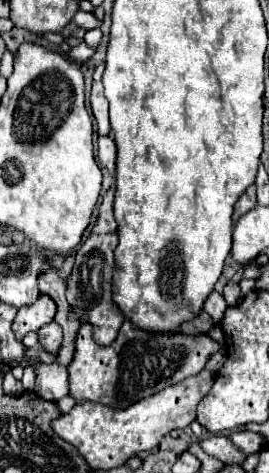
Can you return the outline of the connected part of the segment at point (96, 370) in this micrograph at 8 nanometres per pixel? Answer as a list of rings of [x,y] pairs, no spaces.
[[[126,320],[118,332],[118,338],[110,344],[110,346],[98,346],[92,338],[92,326],[82,322],[80,330],[78,330],[78,338],[76,338],[76,354],[74,360],[68,366],[68,374],[70,374],[70,396],[74,396],[78,402],[82,400],[90,400],[90,402],[102,402],[106,406],[112,408],[126,408],[146,396],[152,396],[160,390],[164,390],[166,386],[178,384],[188,376],[198,374],[212,352],[216,352],[220,346],[206,334],[182,334],[182,332],[146,332],[140,330],[138,326],[134,326],[130,320]]]

